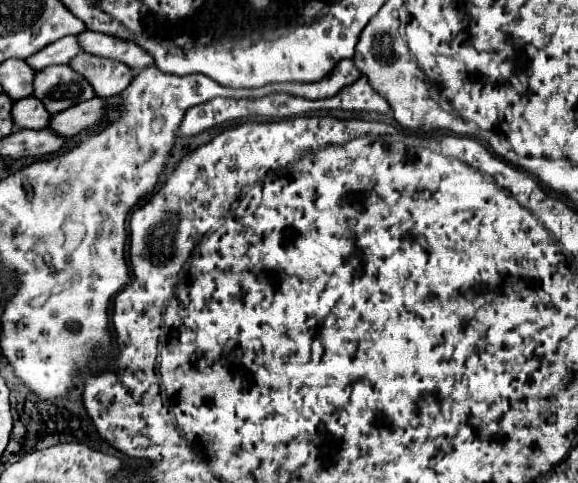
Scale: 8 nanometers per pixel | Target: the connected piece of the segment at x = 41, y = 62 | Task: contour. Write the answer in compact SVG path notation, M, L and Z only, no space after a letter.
M68 35L68 37L62 37L62 41L54 41L52 45L44 47L40 53L36 53L32 59L26 59L26 61L32 61L32 65L36 65L36 69L44 69L48 65L68 63L78 53L82 53L78 35Z

